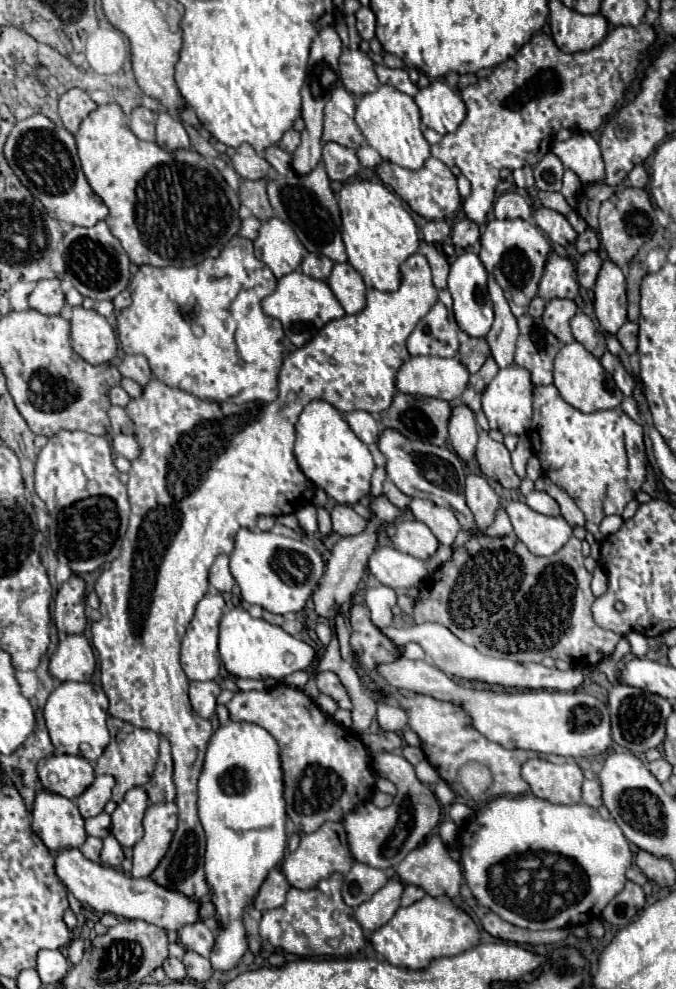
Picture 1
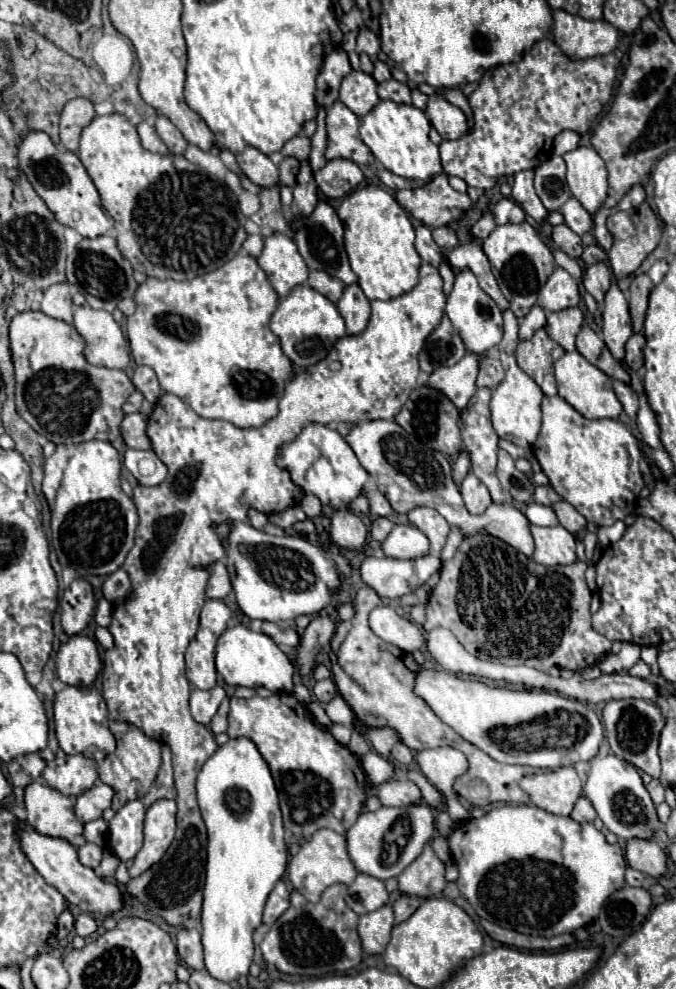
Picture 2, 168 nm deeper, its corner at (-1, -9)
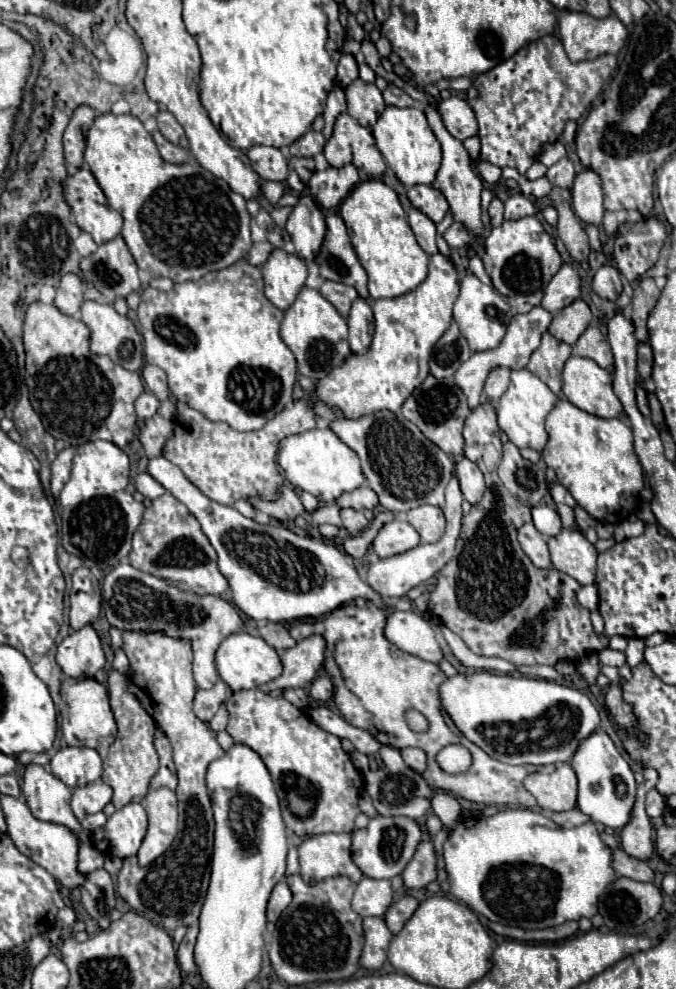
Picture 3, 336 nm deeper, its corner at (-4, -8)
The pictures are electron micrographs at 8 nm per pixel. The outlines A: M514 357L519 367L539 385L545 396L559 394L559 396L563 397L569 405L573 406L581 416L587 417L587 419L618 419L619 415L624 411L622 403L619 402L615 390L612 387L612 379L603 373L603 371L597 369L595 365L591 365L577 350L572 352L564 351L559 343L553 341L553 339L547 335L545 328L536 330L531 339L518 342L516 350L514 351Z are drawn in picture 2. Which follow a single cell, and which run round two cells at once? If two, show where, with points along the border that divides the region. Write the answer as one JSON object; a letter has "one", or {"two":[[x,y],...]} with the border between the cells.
{"A":{"two":[[565,351],[553,366],[558,393]]}}

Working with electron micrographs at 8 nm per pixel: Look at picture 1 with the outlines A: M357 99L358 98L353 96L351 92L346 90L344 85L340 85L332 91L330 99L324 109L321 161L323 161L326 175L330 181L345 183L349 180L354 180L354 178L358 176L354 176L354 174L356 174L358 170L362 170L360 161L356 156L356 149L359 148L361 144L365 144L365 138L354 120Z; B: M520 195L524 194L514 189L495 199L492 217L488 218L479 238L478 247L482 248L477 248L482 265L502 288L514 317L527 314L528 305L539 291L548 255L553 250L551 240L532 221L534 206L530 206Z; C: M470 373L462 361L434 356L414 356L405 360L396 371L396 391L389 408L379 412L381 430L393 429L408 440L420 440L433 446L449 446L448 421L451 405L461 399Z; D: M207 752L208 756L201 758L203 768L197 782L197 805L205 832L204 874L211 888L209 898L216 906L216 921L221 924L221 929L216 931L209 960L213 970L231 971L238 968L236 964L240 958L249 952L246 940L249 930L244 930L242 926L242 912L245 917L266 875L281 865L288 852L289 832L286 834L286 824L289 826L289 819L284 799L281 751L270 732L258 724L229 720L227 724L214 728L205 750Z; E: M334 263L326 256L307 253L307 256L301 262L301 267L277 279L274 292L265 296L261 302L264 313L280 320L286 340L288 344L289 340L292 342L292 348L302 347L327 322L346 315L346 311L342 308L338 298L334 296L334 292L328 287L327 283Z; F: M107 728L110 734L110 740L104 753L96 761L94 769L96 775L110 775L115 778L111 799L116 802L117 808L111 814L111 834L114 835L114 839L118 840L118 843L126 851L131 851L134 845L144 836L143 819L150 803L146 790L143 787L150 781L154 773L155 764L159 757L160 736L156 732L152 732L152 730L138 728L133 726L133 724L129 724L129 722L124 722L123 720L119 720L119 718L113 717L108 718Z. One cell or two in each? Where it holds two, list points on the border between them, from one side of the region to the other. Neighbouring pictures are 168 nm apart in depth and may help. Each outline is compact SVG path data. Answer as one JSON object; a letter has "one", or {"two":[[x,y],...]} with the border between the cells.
{"A":{"two":[[323,142],[334,141],[355,151]]},"B":{"two":[[492,217],[512,218],[531,220]]},"C":{"two":[[396,390],[410,395],[424,395],[426,397],[445,399],[451,404]]},"D":"one","E":{"two":[[300,268],[308,275],[326,281]]},"F":{"two":[[142,787],[132,787],[123,796],[123,800],[116,804]]}}

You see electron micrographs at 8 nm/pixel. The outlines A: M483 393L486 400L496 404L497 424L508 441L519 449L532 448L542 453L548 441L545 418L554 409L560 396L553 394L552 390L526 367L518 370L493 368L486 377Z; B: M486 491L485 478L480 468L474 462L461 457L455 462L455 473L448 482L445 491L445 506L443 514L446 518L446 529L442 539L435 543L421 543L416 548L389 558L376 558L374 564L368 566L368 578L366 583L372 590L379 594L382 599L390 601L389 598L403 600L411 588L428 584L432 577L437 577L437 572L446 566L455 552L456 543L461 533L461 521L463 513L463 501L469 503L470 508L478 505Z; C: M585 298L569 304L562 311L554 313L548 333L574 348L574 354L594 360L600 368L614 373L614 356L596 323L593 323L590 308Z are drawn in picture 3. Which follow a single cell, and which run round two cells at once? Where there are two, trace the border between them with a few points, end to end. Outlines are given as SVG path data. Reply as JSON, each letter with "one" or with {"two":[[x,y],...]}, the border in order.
{"A":{"two":[[511,370],[509,383],[496,403]]},"B":{"two":[[454,473],[458,480],[462,497],[465,500]]},"C":{"two":[[593,323],[577,338],[574,347]]}}

